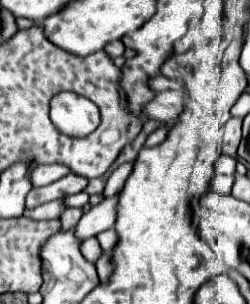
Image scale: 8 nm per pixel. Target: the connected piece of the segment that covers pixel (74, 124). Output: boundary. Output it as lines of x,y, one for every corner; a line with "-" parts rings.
60,92
52,98
50,118
60,132
74,138
88,136
100,124
98,106
74,92

